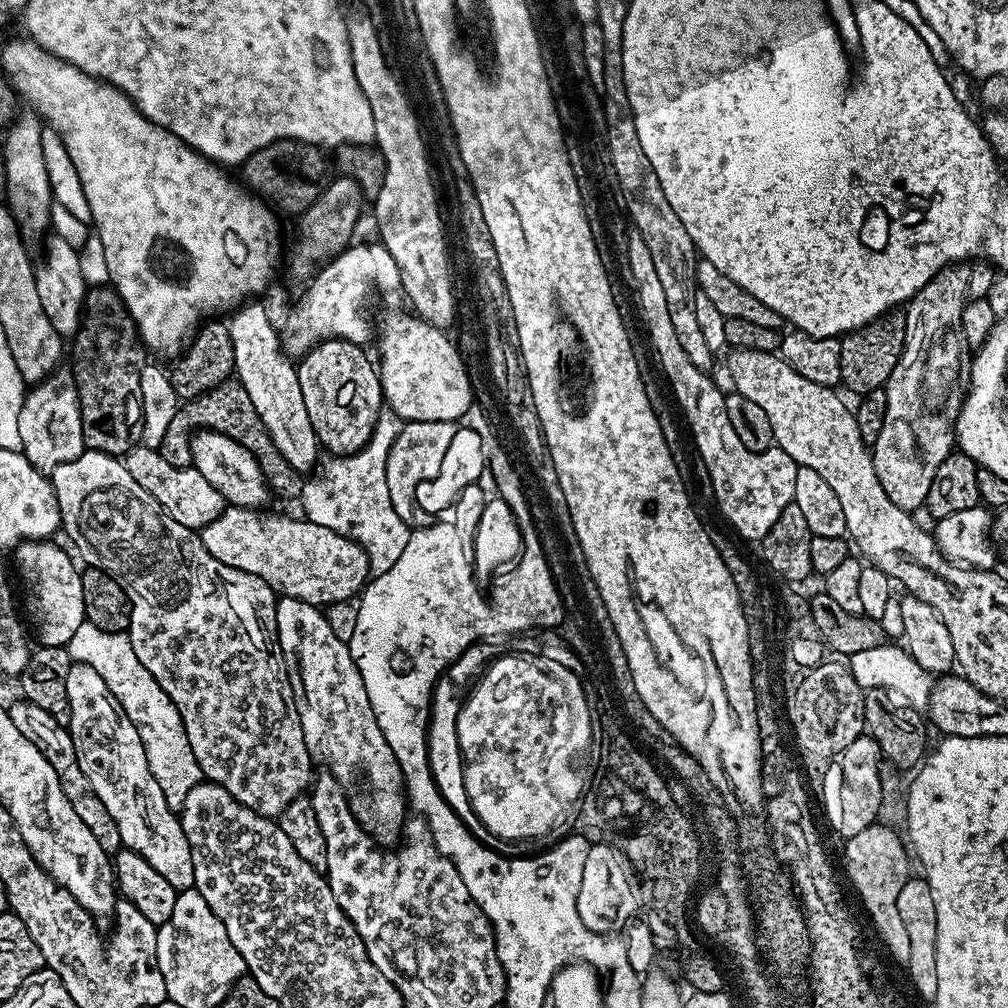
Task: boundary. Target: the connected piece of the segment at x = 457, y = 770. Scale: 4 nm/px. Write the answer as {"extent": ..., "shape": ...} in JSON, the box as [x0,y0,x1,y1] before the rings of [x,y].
{"extent":[424,643,489,839],"shape":[[[481,643],[472,644],[453,663],[438,680],[438,700],[434,700],[434,706],[424,714],[424,763],[427,764],[428,778],[431,779],[451,809],[458,814],[459,818],[476,837],[487,839],[488,831],[480,824],[480,819],[472,812],[469,795],[466,794],[464,784],[464,759],[462,758],[462,745],[460,736],[464,719],[462,714],[470,703],[466,694],[475,683],[480,669],[489,661]]]}

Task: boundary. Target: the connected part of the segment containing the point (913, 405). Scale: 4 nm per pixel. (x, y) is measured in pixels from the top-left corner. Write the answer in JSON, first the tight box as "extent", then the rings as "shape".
{"extent":[870,266,986,513],"shape":[[[949,266],[944,271],[938,273],[930,282],[926,282],[926,286],[922,286],[922,290],[917,296],[913,296],[906,305],[906,311],[903,313],[904,329],[906,330],[906,338],[904,339],[904,349],[898,358],[898,366],[894,366],[894,370],[890,374],[887,384],[884,385],[884,393],[886,394],[886,410],[884,411],[884,421],[882,422],[882,430],[878,430],[878,438],[870,445],[872,461],[874,462],[874,470],[878,474],[878,482],[882,482],[882,490],[886,490],[886,498],[890,498],[890,502],[894,502],[894,506],[898,506],[902,510],[915,513],[924,508],[926,502],[926,494],[930,494],[930,482],[934,482],[934,474],[938,474],[938,466],[942,466],[942,462],[946,462],[946,458],[954,451],[956,444],[956,419],[960,416],[962,407],[962,372],[960,376],[960,367],[965,367],[966,345],[964,342],[962,316],[963,310],[970,301],[968,291],[973,288],[974,293],[980,294],[985,291],[986,280],[980,276],[975,276],[970,269],[964,268],[968,266]]]}

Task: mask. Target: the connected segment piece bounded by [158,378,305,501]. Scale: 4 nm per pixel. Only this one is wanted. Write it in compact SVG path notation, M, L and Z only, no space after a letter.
M236 378L222 382L216 389L210 389L209 392L181 403L177 408L158 449L162 458L166 458L166 462L170 462L170 466L181 467L180 448L189 447L190 434L197 430L221 432L226 434L226 438L234 438L234 442L238 442L238 446L246 446L246 450L250 450L250 454L254 454L273 497L285 496L286 499L292 501L299 497L300 491L304 488L305 477L290 466L290 462L282 456L263 424L262 418L259 417L258 411L250 402L249 395Z

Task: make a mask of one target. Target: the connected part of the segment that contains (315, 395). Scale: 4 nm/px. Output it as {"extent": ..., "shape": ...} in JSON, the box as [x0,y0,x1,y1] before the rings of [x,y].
{"extent":[295,340,382,456],"shape":[[[323,340],[295,365],[303,401],[319,447],[334,456],[349,456],[368,445],[376,419],[382,411],[380,373],[377,365],[368,361],[365,349],[349,340]]]}

